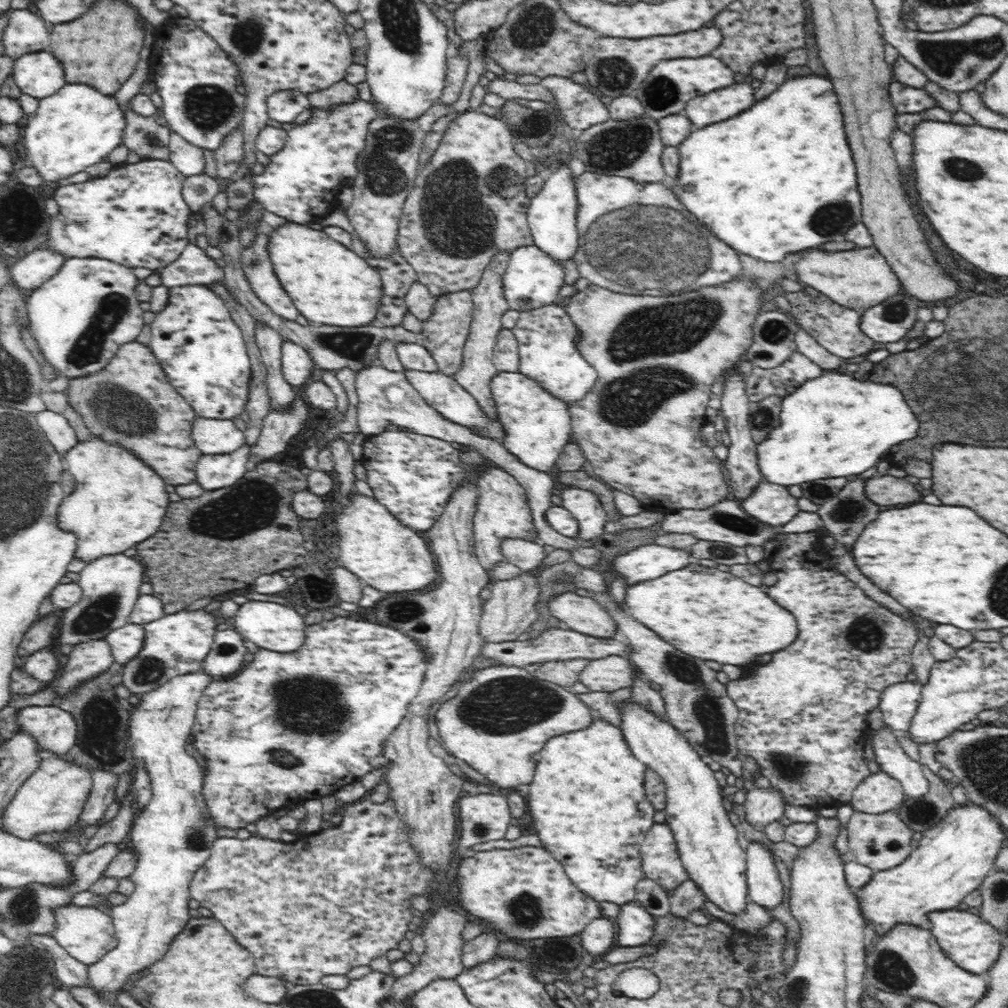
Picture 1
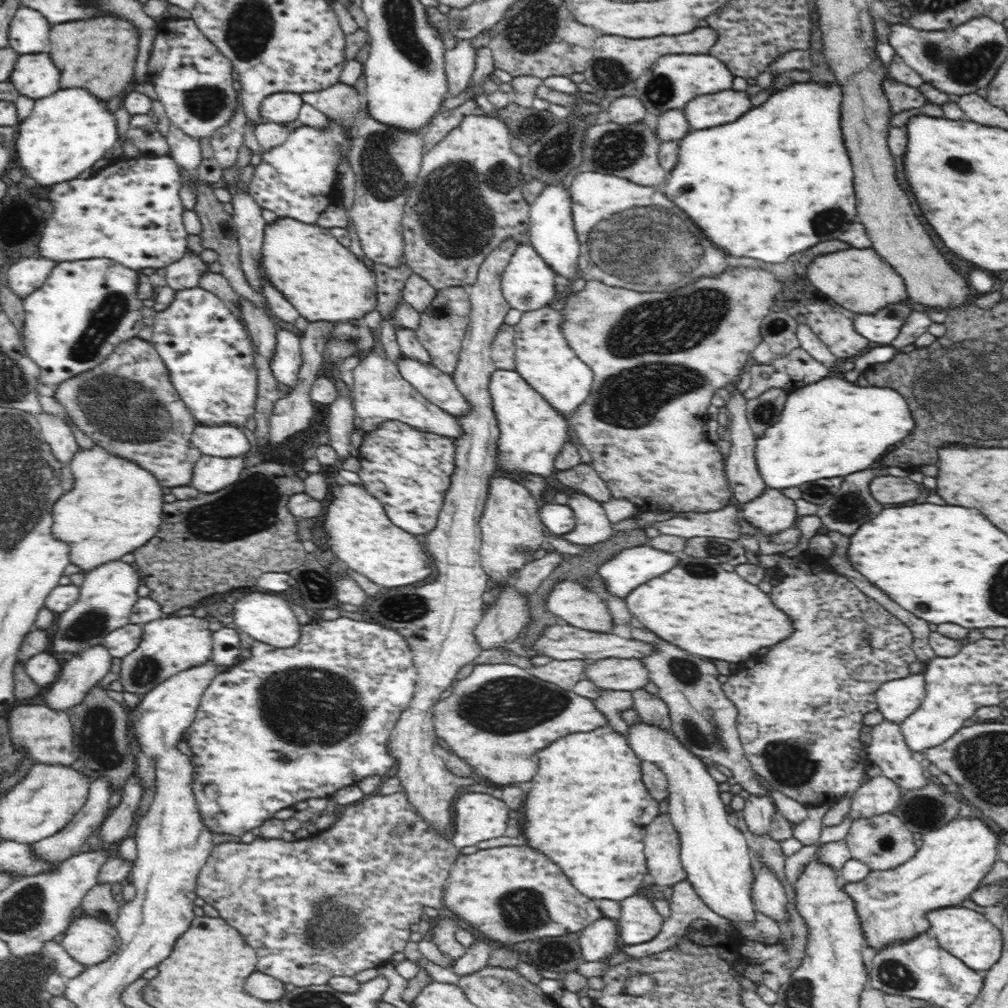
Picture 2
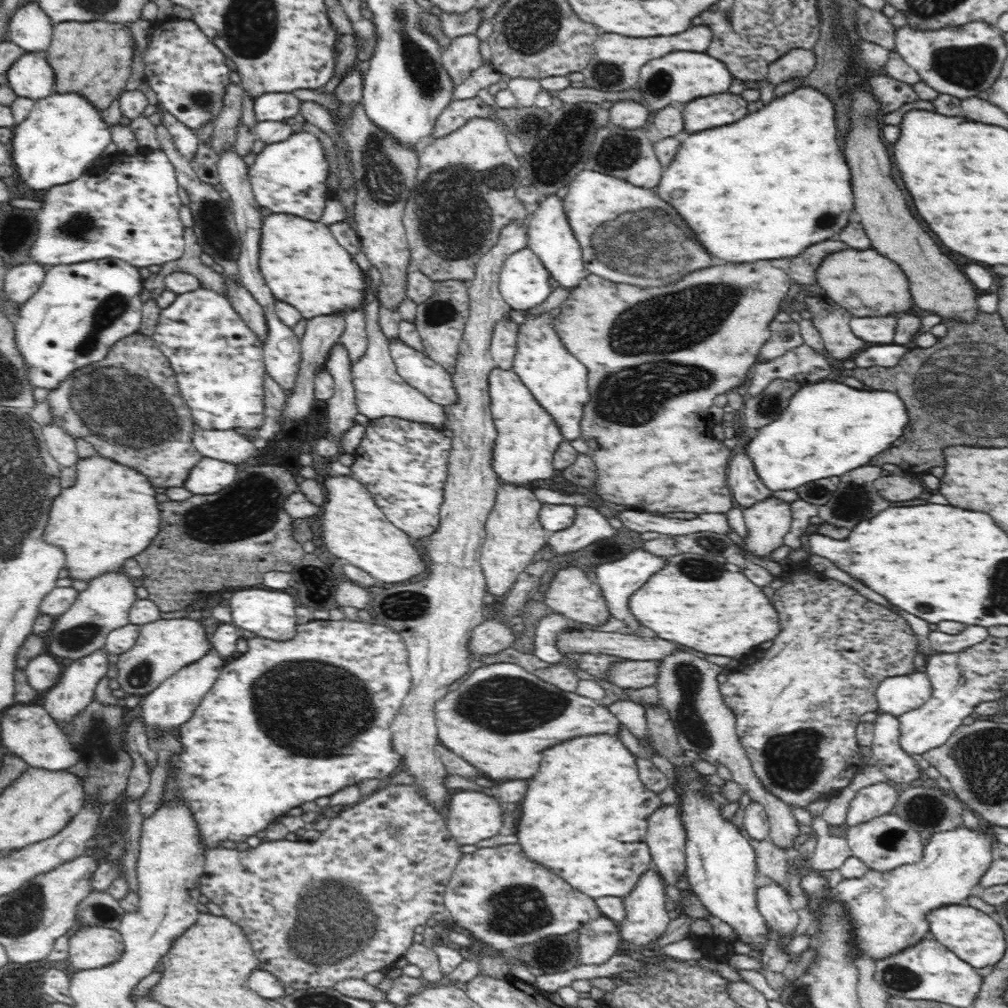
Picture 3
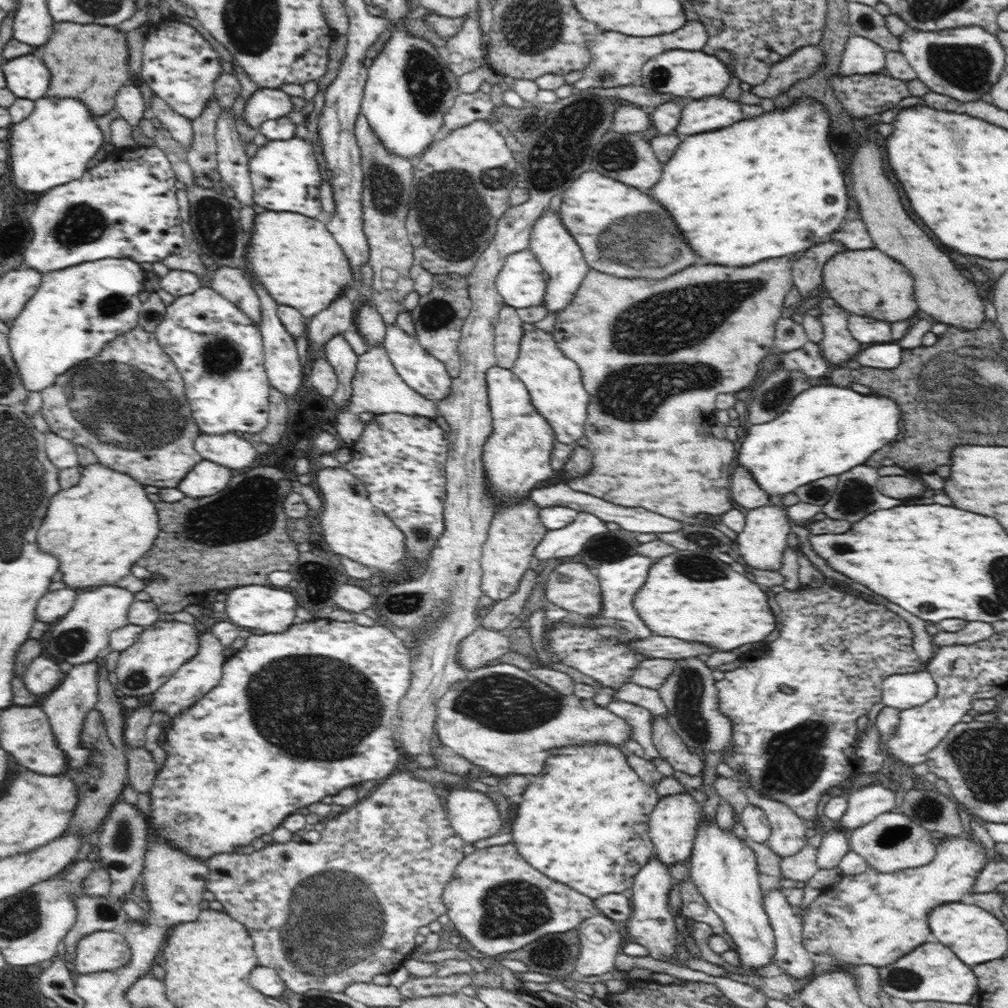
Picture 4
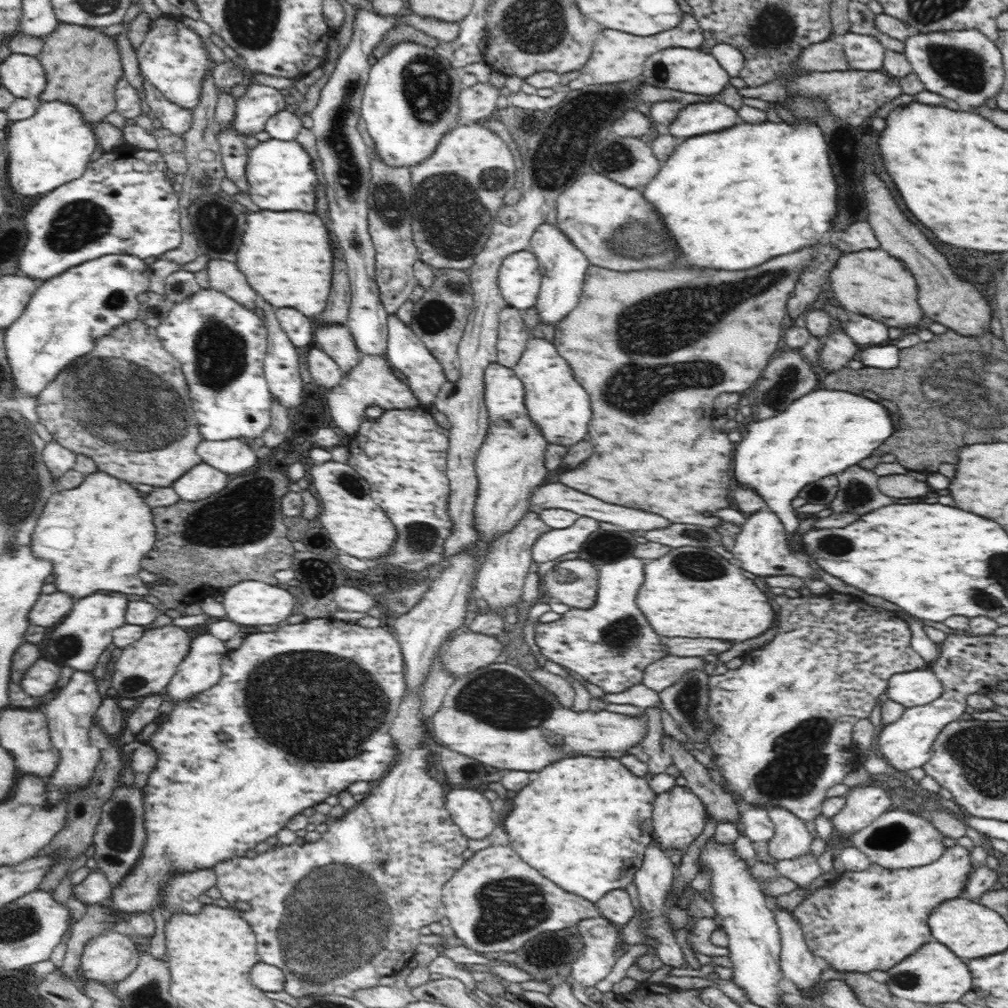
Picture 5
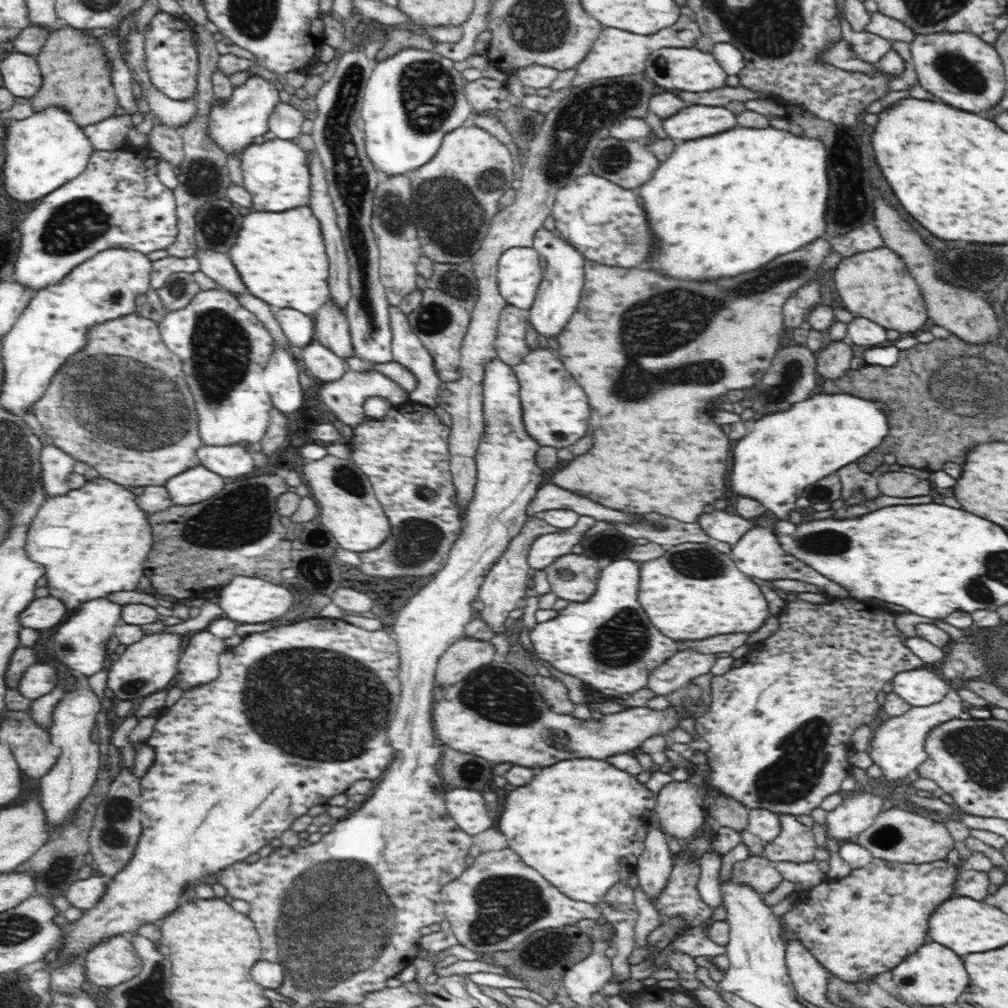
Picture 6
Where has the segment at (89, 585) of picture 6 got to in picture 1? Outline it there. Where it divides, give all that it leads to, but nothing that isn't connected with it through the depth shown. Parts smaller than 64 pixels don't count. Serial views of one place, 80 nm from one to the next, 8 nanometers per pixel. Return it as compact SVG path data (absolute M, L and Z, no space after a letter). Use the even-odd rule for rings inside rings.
M91 434L88 441L78 442L63 456L65 469L75 478L75 489L58 506L58 526L77 536L75 558L92 562L102 556L123 553L128 548L136 547L163 524L170 500L166 492L166 483L143 460L128 452L123 446L108 444Z

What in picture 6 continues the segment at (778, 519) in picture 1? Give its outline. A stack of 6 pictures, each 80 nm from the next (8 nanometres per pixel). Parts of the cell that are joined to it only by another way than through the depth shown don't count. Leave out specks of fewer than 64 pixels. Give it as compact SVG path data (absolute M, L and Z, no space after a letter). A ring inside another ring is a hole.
M767 514L754 519L750 530L748 530L736 544L731 545L731 552L729 555L735 566L738 567L738 570L746 574L746 576L761 578L764 581L790 579L809 582L817 587L819 586L819 588L823 588L825 594L828 594L831 598L848 598L848 592L846 592L842 586L834 584L832 580L826 578L826 575L816 572L813 568L796 560L794 556L790 556L783 550L773 531L775 520L776 517L772 514Z

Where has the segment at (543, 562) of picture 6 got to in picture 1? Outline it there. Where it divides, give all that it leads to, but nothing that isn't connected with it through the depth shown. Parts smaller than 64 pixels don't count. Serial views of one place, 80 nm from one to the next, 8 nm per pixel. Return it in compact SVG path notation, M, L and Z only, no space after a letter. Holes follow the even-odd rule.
M568 486L560 495L562 507L577 520L579 531L575 538L580 542L594 540L603 534L607 512L592 491Z

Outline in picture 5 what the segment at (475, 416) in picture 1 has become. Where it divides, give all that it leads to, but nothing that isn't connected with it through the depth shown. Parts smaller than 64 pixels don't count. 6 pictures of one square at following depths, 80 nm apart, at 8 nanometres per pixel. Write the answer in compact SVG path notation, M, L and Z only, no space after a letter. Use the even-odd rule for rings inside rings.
M397 313L389 315L387 318L388 325L388 340L386 348L386 357L390 362L390 366L398 369L408 379L408 386L414 397L424 405L424 407L432 407L434 400L438 396L438 392L443 388L448 381L442 365L426 348L426 345L418 338L418 335L405 325L402 320L398 318Z

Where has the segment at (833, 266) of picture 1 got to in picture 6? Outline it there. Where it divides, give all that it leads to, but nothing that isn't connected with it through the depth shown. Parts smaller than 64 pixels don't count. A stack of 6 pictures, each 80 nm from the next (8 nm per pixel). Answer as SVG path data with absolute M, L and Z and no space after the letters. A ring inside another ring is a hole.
M886 246L874 252L862 252L844 258L837 264L834 282L844 308L868 320L874 320L882 328L914 332L928 322L926 306L914 278L906 272L902 258L896 252L890 252L890 248Z

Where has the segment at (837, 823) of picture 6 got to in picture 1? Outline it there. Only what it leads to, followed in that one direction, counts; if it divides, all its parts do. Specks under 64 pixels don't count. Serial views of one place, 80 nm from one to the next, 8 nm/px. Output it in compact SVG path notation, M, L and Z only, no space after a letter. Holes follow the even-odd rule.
M884 771L866 776L854 790L848 803L856 811L868 814L882 814L898 809L905 792L901 782Z

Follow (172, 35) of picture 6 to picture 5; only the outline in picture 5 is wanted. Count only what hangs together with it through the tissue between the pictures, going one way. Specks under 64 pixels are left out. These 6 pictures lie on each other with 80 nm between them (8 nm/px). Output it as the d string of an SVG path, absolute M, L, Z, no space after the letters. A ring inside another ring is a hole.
M162 16L152 21L136 53L140 72L148 86L156 87L166 99L182 108L193 110L197 106L202 92L201 82L214 66L200 36L182 22Z

